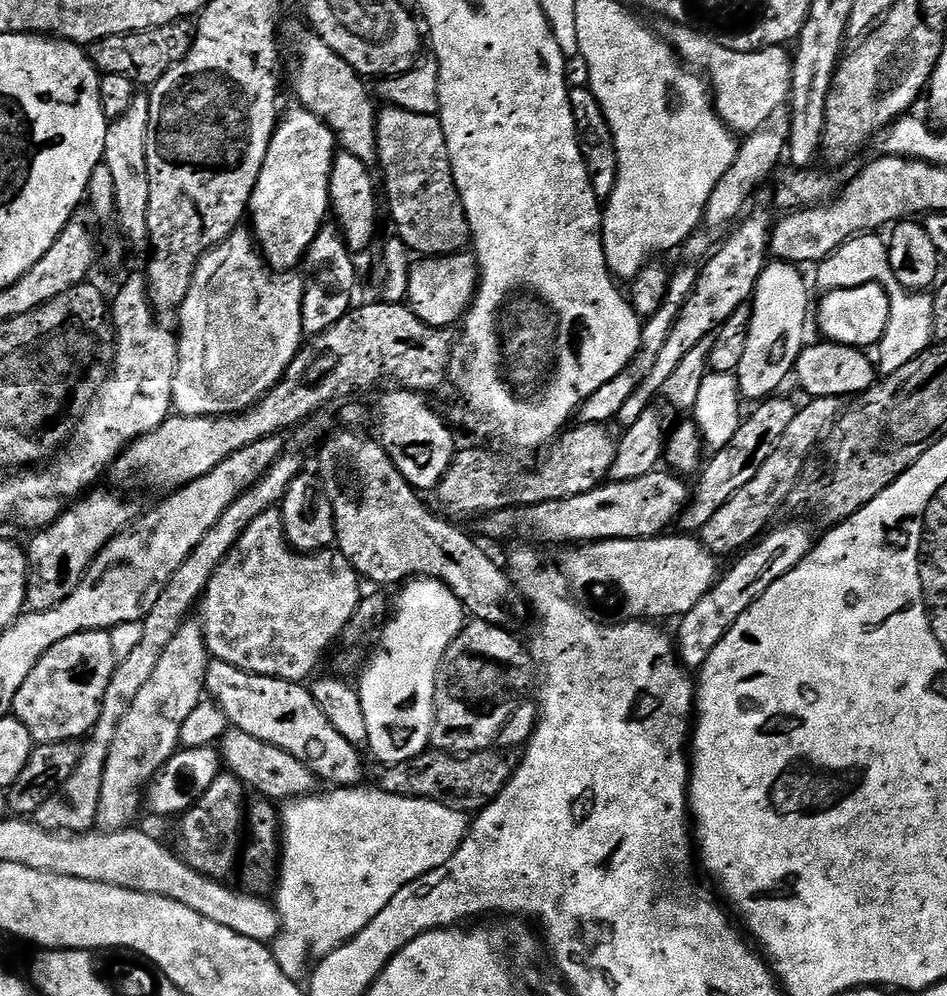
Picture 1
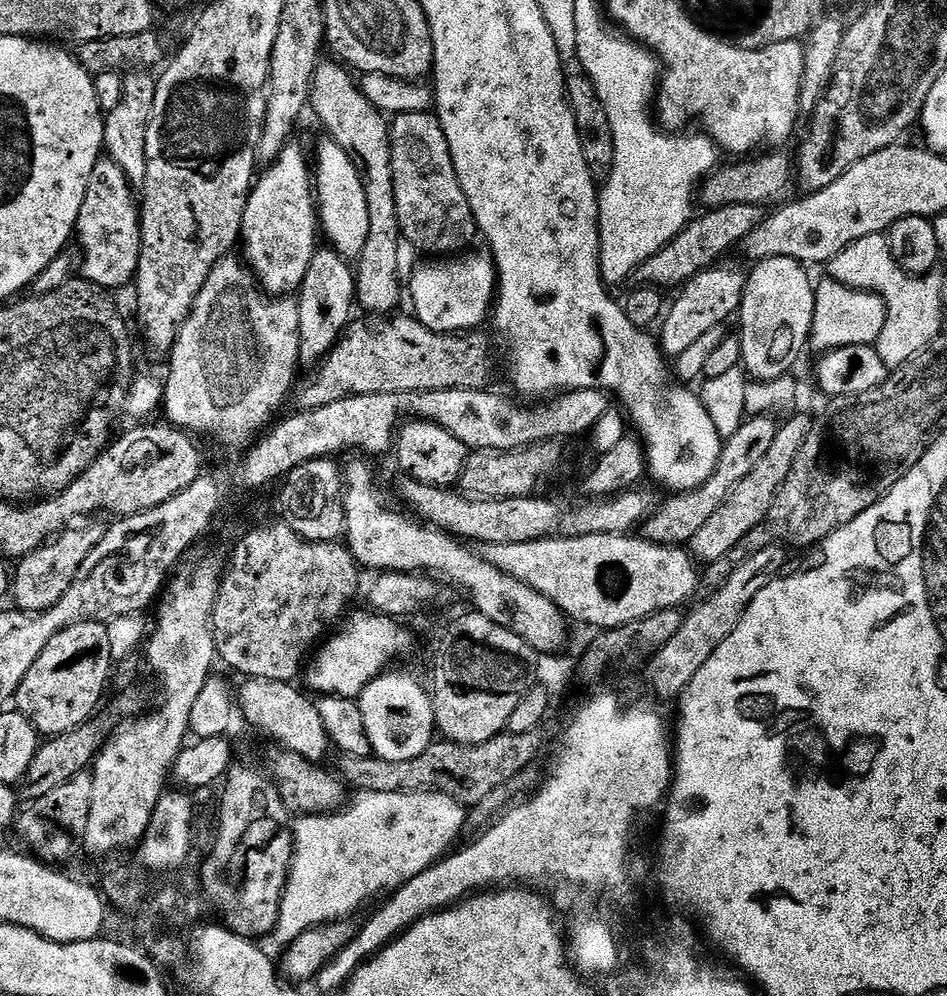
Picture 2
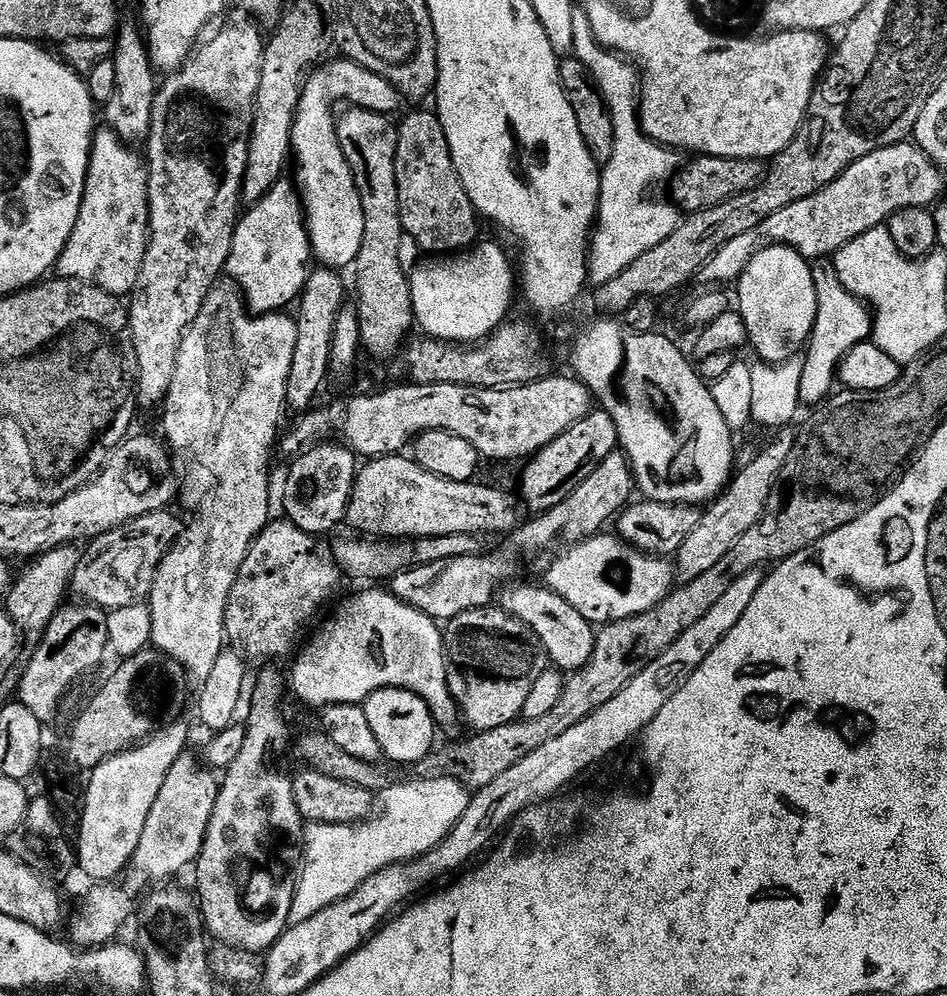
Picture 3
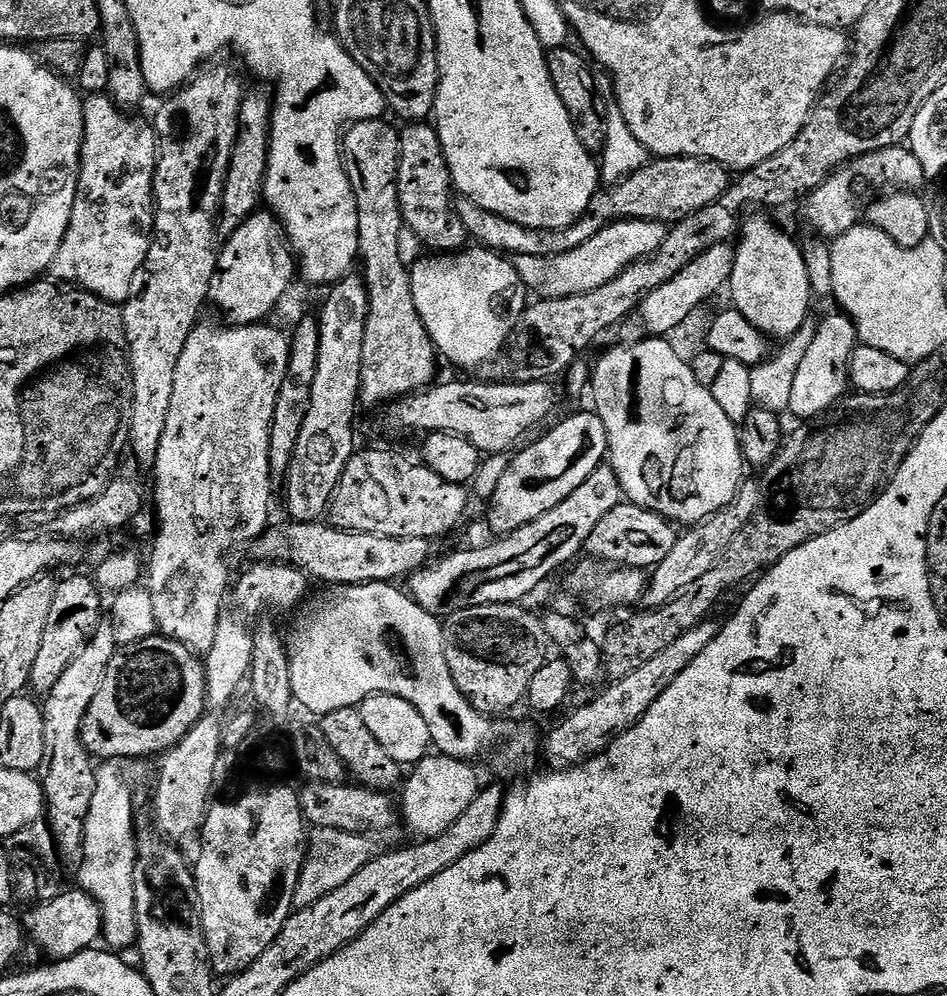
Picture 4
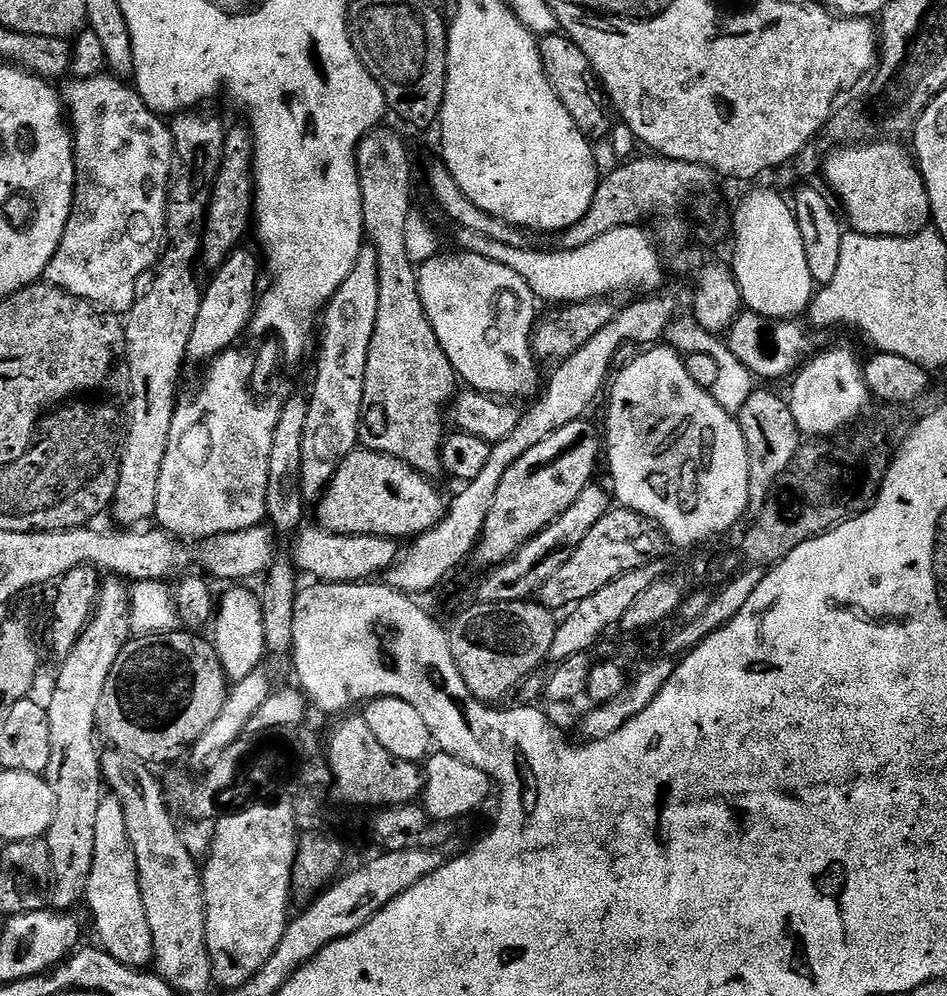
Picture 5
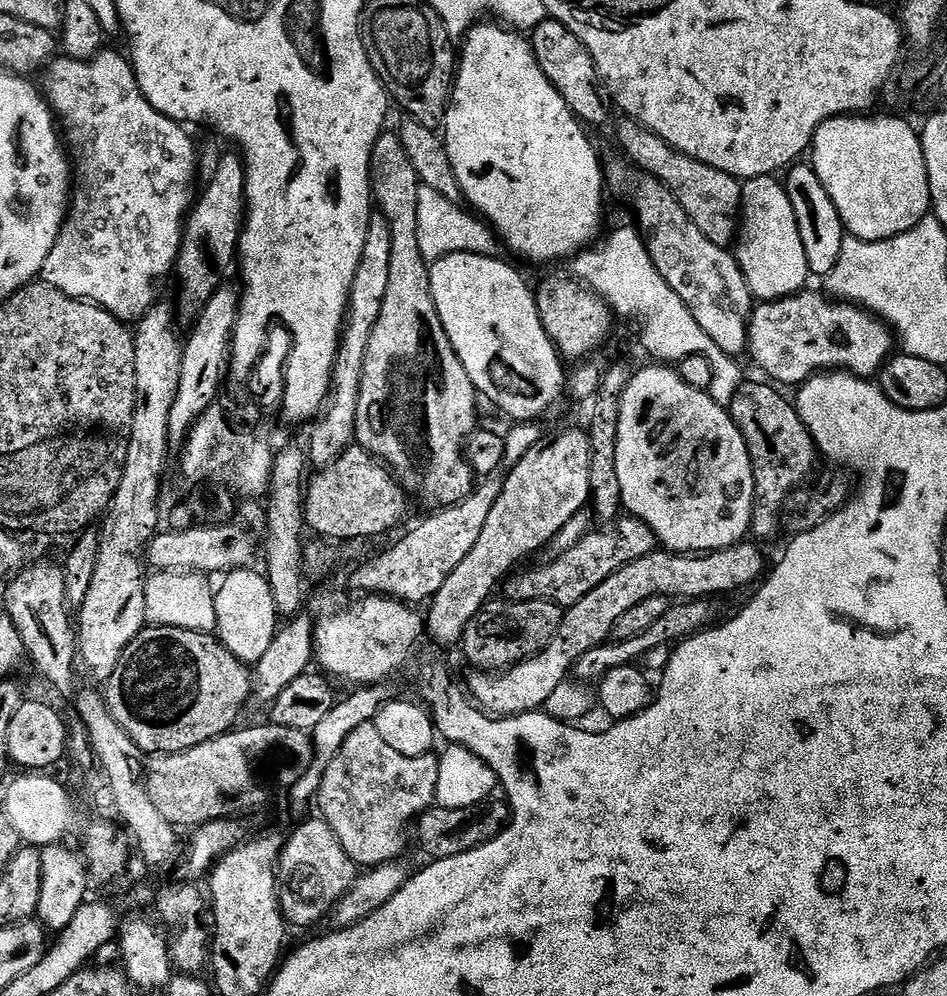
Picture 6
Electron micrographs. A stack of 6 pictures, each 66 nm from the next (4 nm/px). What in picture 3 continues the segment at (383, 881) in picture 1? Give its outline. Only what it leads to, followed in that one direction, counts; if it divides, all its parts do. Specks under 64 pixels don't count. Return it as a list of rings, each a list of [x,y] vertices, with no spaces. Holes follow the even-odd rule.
[[[429,776],[412,780],[409,784],[393,783],[379,793],[378,803],[371,816],[358,824],[308,824],[302,847],[294,900],[291,902],[289,923],[297,924],[318,914],[326,906],[348,897],[370,876],[390,865],[415,861],[435,848],[452,830],[466,812],[470,792],[464,784],[449,776]]]

